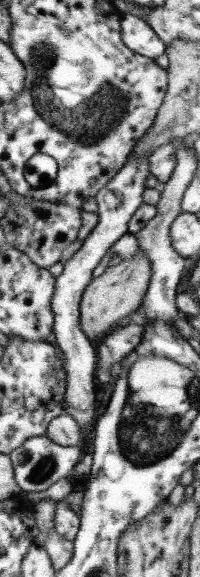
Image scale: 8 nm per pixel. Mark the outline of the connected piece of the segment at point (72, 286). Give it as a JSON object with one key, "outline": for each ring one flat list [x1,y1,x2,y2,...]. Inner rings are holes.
{"outline":[[131,158,127,165,119,171,114,179,96,195,99,213,98,225,85,239,81,248,65,262,64,270,56,277,55,295,52,307,55,313,54,343,64,357,65,371,67,373,67,399,66,413,79,420,83,433,93,431,96,419,96,391,99,387,97,380,97,367,99,365,99,352,96,344,84,333,81,326,81,303,84,293,91,286,94,279,94,269,102,263,110,247,124,237,129,231,129,223,135,213,144,205,144,194,147,190,146,179,151,173,151,163,148,158,136,161]]}

